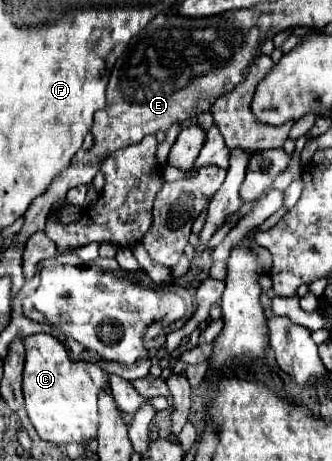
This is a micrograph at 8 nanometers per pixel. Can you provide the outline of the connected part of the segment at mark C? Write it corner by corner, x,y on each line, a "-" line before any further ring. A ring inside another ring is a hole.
47,333
25,337
25,349
23,395
27,415
39,437
53,445
89,443
97,439
97,399
99,393
109,387
109,375
95,363
71,361
67,349

